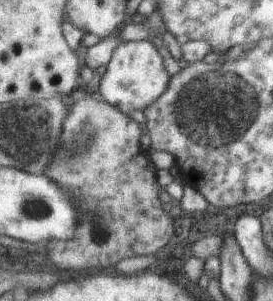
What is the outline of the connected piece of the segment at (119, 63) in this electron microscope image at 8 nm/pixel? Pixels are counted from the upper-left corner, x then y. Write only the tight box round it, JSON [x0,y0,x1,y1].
[98,41,171,114]

